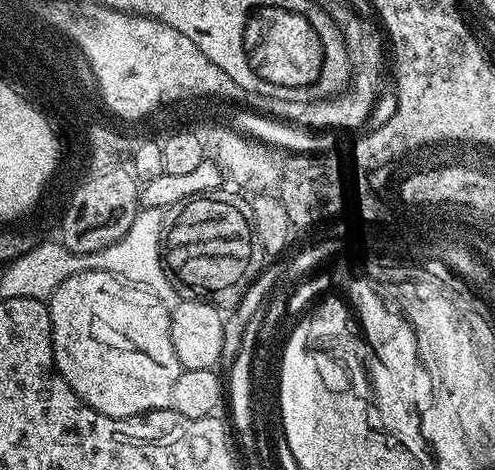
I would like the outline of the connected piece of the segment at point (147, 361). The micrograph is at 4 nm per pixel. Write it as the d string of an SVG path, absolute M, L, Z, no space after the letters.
M83 268L78 273L68 276L68 280L64 280L54 289L53 294L48 299L48 305L50 307L50 323L52 324L55 371L70 385L72 392L76 392L76 396L80 396L80 400L84 400L84 404L88 404L93 410L109 418L131 418L137 414L147 414L153 410L170 409L172 388L176 384L176 376L182 374L183 368L176 356L176 348L172 348L170 310L156 295L150 293L149 290L134 285L133 282L126 281L125 278L117 278L115 274L110 274L101 268L95 268L95 270Z

